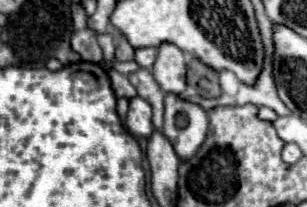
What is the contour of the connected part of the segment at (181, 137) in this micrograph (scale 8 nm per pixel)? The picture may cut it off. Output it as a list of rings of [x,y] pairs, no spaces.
[[[166,95],[166,115],[162,133],[172,143],[176,155],[188,161],[204,143],[208,129],[208,113],[194,103],[176,95]]]

